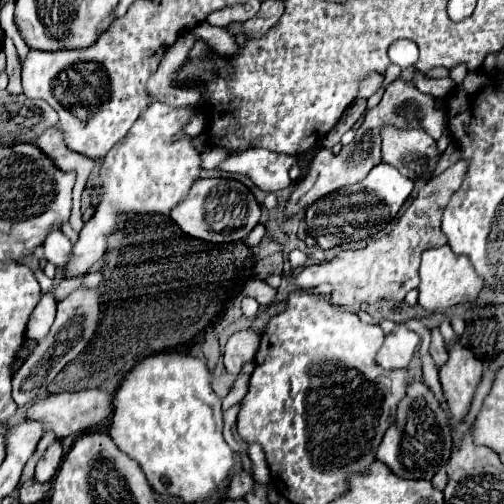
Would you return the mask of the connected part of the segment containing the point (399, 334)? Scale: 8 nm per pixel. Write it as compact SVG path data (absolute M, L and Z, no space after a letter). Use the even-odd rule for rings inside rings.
M397 325L391 333L385 335L383 347L377 351L375 361L379 367L393 371L405 369L419 347L419 335L405 325Z

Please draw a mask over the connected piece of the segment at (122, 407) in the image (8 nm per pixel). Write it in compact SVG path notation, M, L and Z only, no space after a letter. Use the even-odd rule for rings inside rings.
M173 351L145 357L137 363L121 381L113 397L113 417L109 423L109 435L115 445L139 463L151 487L161 495L171 495L183 503L197 503L211 497L215 489L227 479L233 467L233 451L223 439L223 411L221 397L209 383L209 371L205 363L193 355L181 355Z

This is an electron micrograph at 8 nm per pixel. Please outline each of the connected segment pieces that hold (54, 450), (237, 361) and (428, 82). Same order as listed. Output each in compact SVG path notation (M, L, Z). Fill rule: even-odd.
M55 441L53 445L47 447L47 451L43 453L43 457L39 459L39 463L35 467L35 479L39 483L53 479L53 475L57 473L59 465L61 465L61 455L63 455L63 441Z
M253 329L237 331L225 347L225 367L229 373L239 373L247 361L253 361L255 349L259 347L259 335Z
M417 71L417 79L415 81L417 81L417 89L421 93L427 93L431 97L435 95L435 99L445 97L451 91L451 85L455 85L453 79L449 79L449 77L443 77L443 79L425 79L423 73L419 73L419 71Z

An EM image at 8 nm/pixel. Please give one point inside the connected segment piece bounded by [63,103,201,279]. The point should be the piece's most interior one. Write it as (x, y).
(146, 172)

